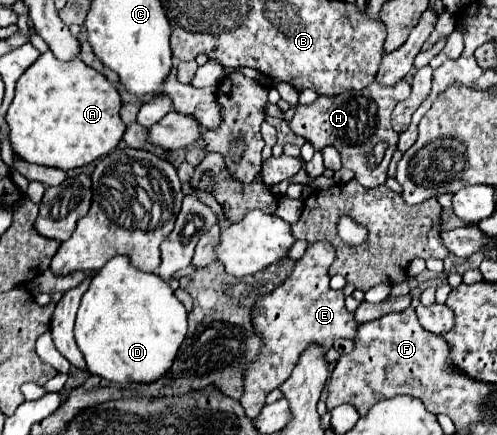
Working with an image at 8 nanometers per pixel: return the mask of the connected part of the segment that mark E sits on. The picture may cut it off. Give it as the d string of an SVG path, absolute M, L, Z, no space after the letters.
M313 242L307 246L303 258L295 264L289 278L255 304L253 324L261 332L263 350L257 362L249 366L249 372L245 372L245 394L239 400L249 418L257 418L265 406L267 394L289 378L305 346L317 342L329 350L337 338L357 338L359 324L355 322L353 312L345 308L343 292L329 286L329 266L333 260L335 250L329 242Z

